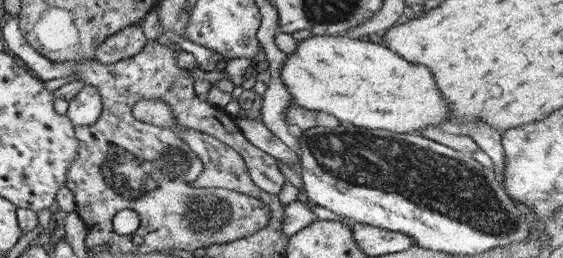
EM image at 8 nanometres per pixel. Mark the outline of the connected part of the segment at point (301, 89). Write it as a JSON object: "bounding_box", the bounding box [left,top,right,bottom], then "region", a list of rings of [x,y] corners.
{"bounding_box":[280,34,450,132],"region":[[[338,34],[330,36],[314,35],[312,37],[304,39],[302,42],[298,42],[298,48],[290,55],[286,54],[284,62],[282,62],[282,70],[280,75],[290,91],[290,95],[294,97],[294,102],[308,110],[322,111],[332,114],[341,122],[350,122],[354,126],[364,127],[368,129],[382,129],[386,131],[392,130],[392,132],[416,132],[416,130],[424,130],[426,126],[444,126],[448,120],[450,120],[450,110],[446,106],[446,100],[442,98],[436,82],[434,82],[434,76],[432,72],[426,68],[426,66],[418,66],[418,64],[408,64],[406,60],[402,60],[402,56],[393,52],[387,46],[380,46],[374,42],[366,39],[356,38],[353,39],[349,36]]]}

